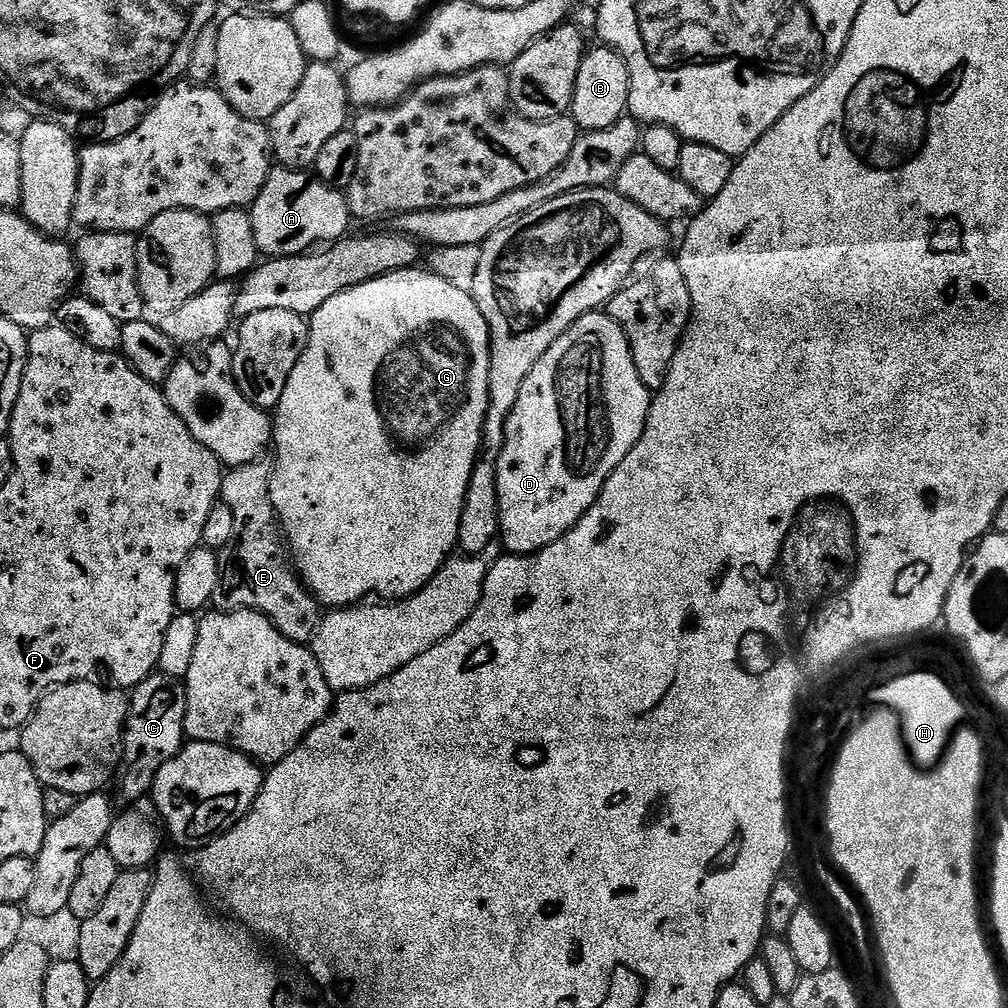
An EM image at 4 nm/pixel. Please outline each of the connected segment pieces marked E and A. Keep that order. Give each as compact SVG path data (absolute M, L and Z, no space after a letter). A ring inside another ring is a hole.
M261 458L243 464L237 468L228 468L224 474L224 481L220 487L220 500L230 506L230 514L234 514L234 540L230 545L232 552L232 569L221 571L220 581L212 595L211 607L221 612L237 612L249 608L261 612L279 632L286 638L296 640L299 644L307 645L316 633L316 628L322 619L322 605L315 596L309 592L300 573L294 567L293 557L286 543L286 537L276 519L274 502L270 498L270 482L272 481L271 463Z
M273 167L250 211L254 222L254 242L268 258L298 256L317 246L335 242L349 231L347 195L299 168Z

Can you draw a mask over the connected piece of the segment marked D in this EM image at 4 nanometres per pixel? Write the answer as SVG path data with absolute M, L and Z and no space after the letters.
M603 311L587 312L538 358L522 382L518 402L506 422L506 438L498 460L500 535L505 553L529 556L558 542L594 506L602 486L642 438L653 393L638 378L632 347L620 323Z

